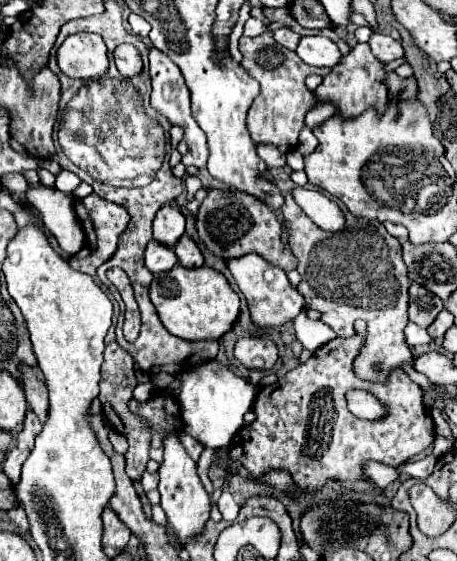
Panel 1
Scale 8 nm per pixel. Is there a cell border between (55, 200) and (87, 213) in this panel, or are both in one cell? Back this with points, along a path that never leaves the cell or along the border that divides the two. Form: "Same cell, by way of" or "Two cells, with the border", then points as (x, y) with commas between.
Two cells, with the border (70, 257), (76, 255), (86, 242), (86, 234), (83, 232), (82, 223), (80, 223), (75, 212), (75, 198)

